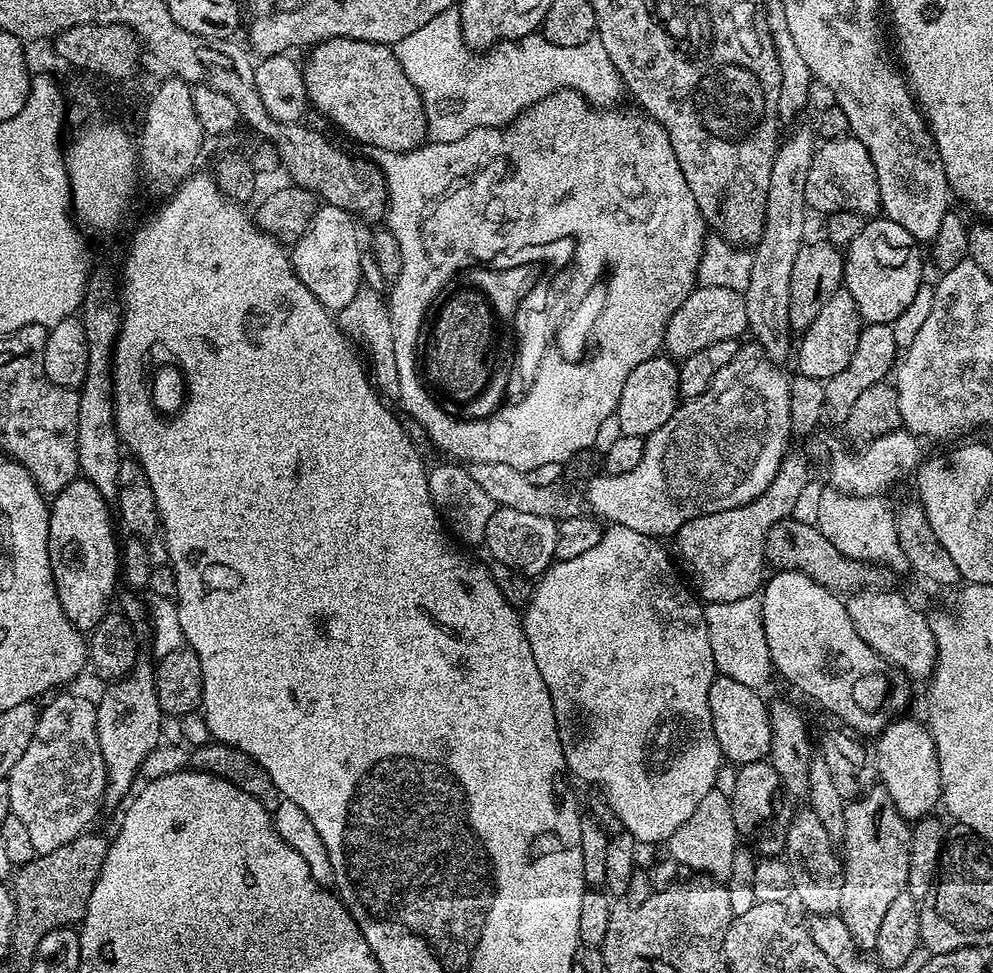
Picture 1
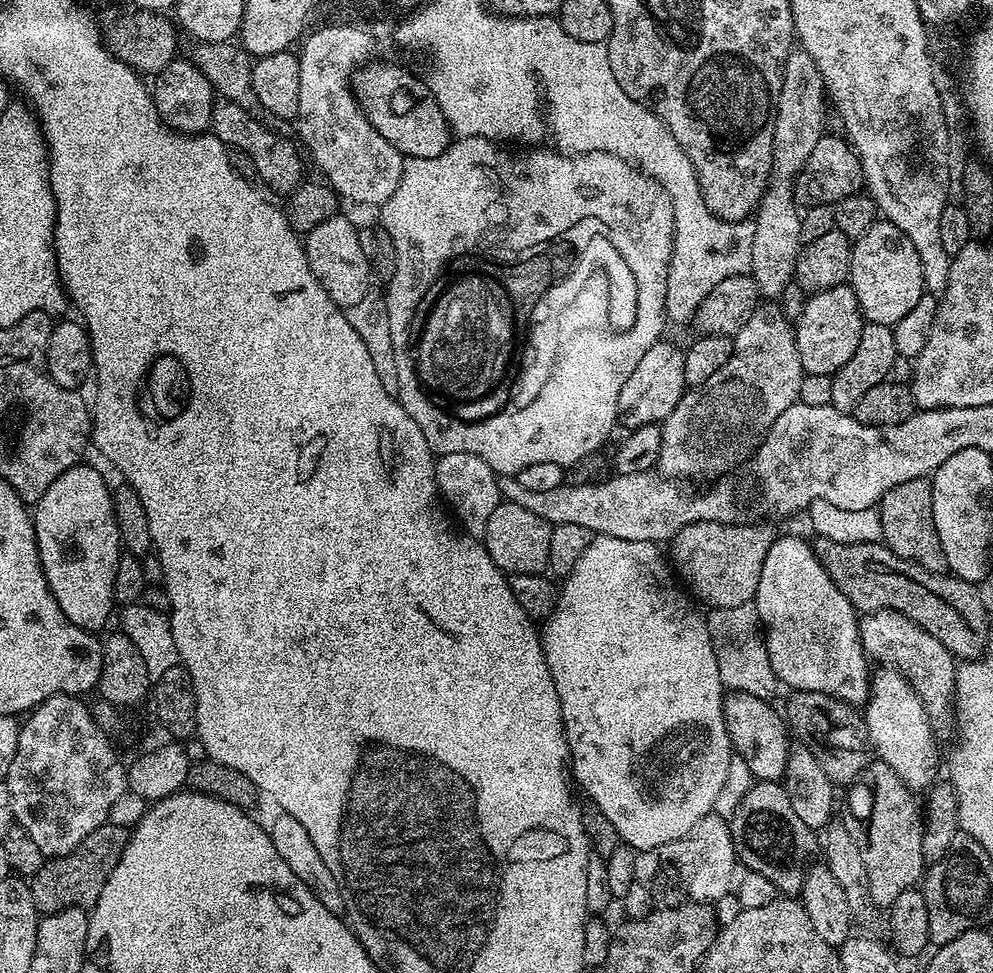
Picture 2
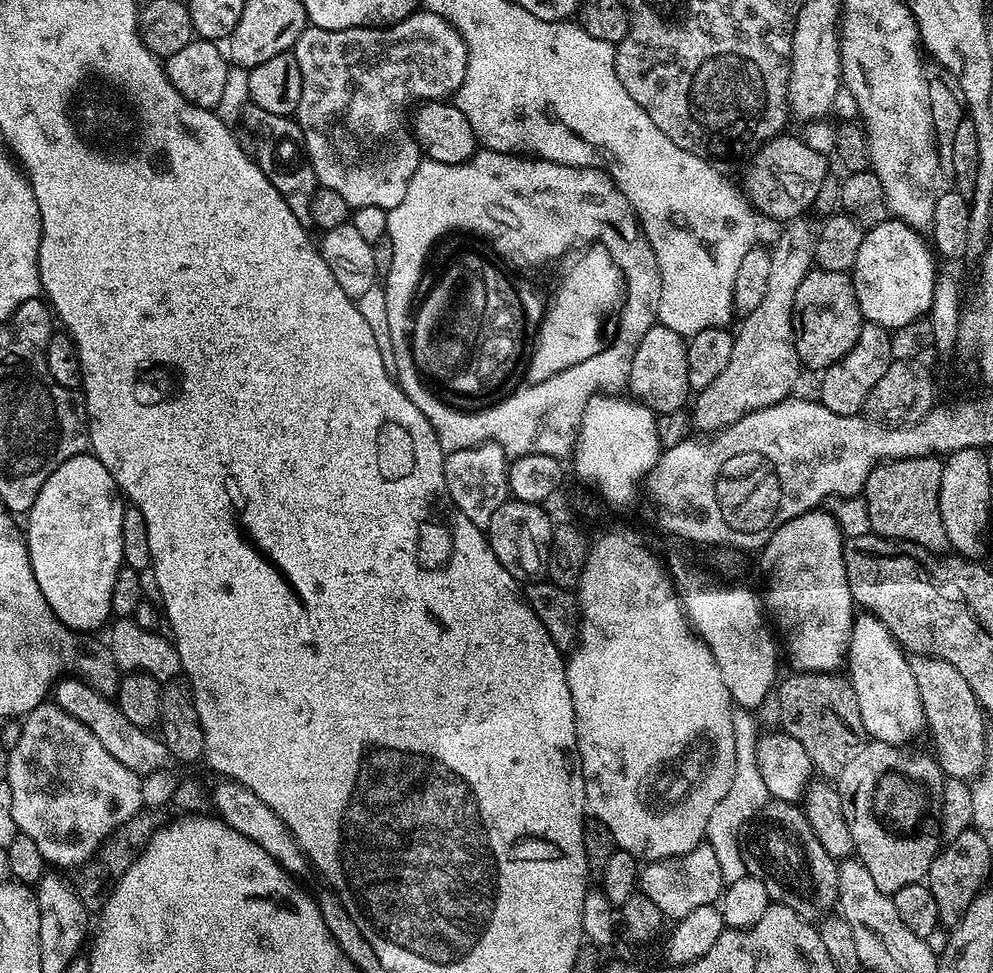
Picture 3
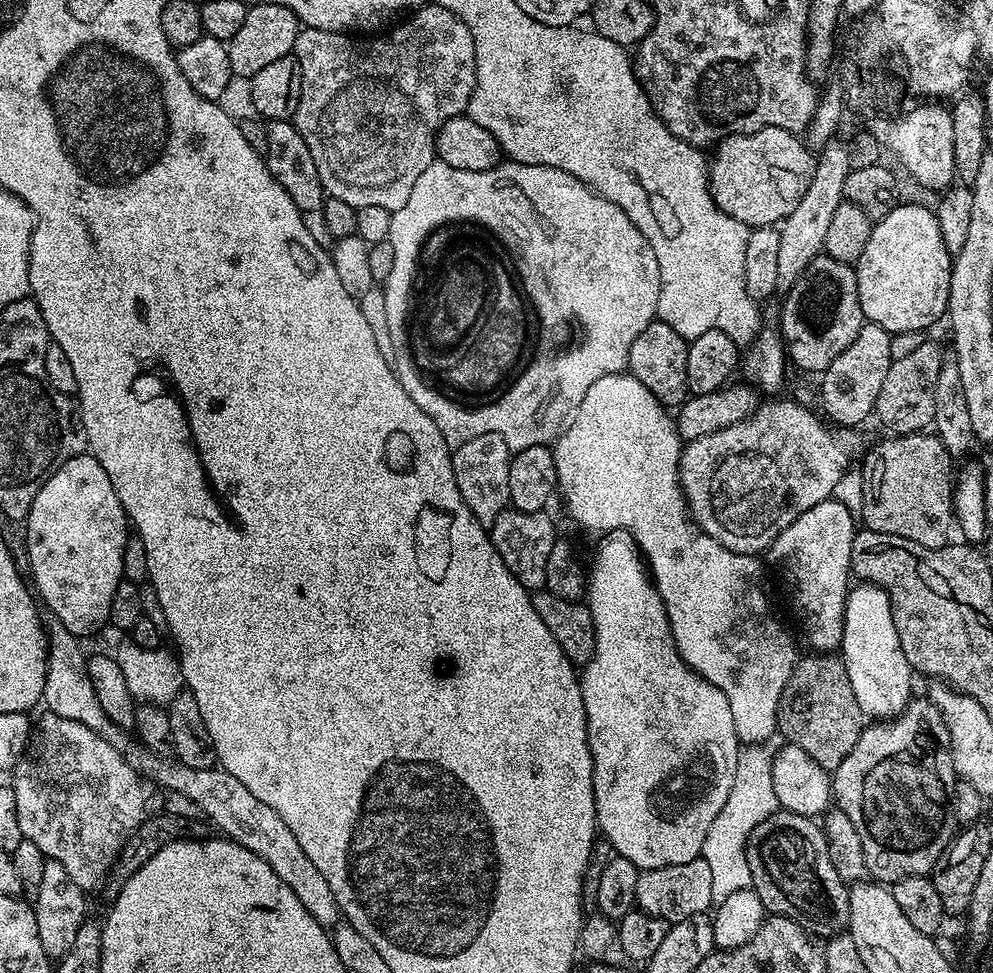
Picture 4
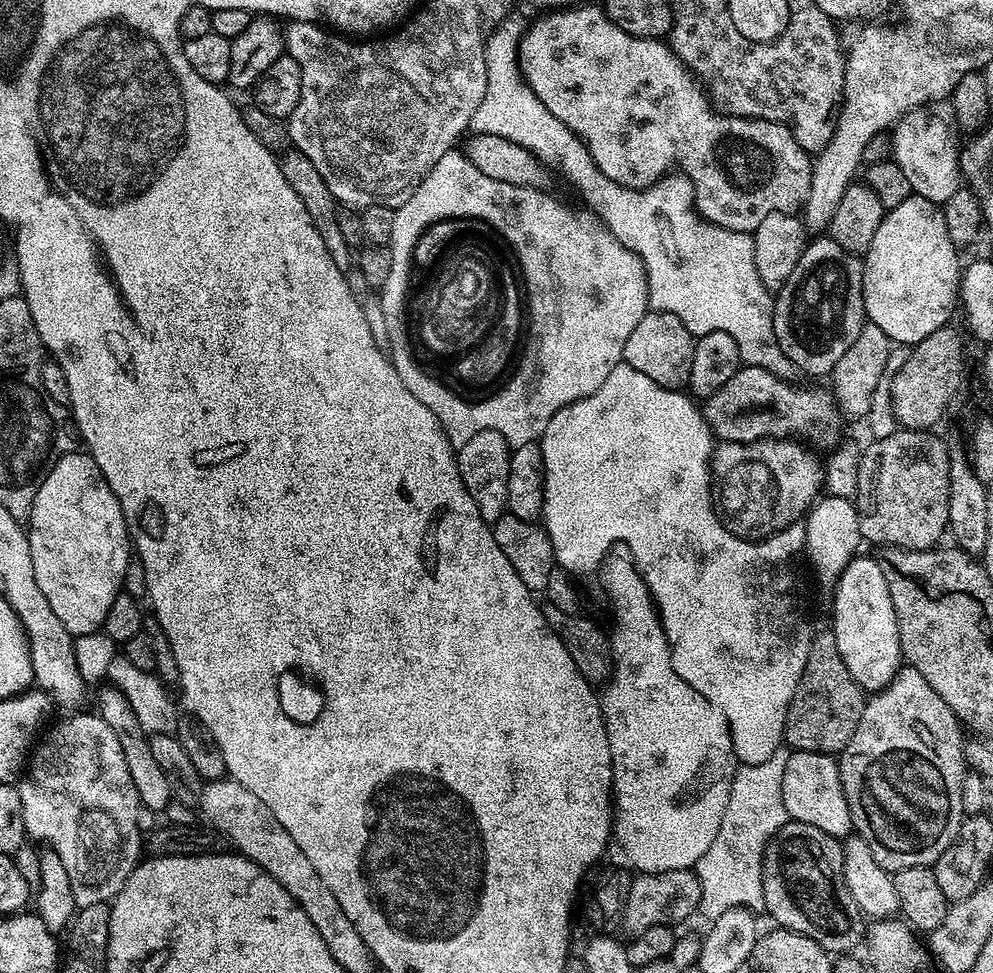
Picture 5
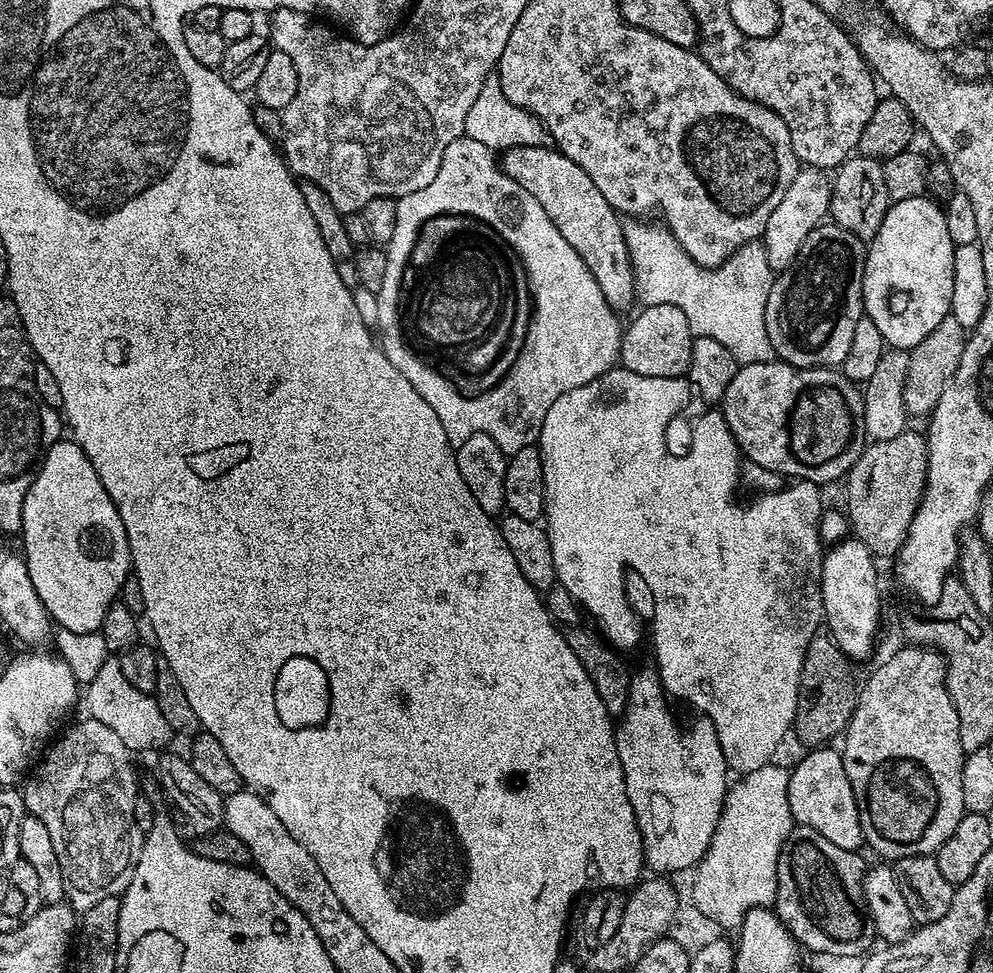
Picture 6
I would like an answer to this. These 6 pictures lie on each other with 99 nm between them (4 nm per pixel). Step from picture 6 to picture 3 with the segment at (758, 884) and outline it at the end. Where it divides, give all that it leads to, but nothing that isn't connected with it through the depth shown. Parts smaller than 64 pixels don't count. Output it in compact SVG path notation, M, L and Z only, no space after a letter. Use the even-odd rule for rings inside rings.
M737 707L732 713L732 721L734 722L734 750L736 751L734 782L730 782L730 790L726 790L726 798L722 798L718 806L714 806L713 812L710 813L710 822L706 826L706 842L718 857L719 869L722 870L725 885L733 884L746 875L740 849L740 834L744 830L744 825L753 819L770 799L766 790L766 782L762 782L762 774L758 771L757 717L749 709Z

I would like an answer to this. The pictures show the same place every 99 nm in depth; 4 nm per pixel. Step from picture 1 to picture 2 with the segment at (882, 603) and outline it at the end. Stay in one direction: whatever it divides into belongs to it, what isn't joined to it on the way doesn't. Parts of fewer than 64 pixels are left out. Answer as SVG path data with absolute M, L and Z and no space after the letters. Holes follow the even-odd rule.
M889 608L877 612L869 612L859 617L860 641L864 651L873 661L900 672L906 682L922 698L922 706L932 719L932 731L937 741L951 741L954 736L954 697L956 695L957 661L950 650L938 642L922 626L918 626L906 614L898 614Z

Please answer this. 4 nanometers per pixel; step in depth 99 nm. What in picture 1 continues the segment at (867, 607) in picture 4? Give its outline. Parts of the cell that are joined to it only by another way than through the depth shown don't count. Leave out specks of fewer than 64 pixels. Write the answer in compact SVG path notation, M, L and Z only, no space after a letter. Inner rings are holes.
M893 719L891 724L884 727L884 731L875 737L874 759L876 762L876 775L883 791L894 802L898 814L902 814L905 820L915 822L933 811L932 807L941 803L940 798L940 767L938 766L938 754L932 741L932 734L923 723L916 720Z

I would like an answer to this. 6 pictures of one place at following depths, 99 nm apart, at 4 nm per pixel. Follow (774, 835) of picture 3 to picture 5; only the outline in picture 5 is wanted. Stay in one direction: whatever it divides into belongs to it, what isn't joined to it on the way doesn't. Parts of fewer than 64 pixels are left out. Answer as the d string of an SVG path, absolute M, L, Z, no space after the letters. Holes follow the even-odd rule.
M795 822L783 824L764 851L764 912L772 915L779 927L814 938L829 954L851 953L851 948L861 947L866 940L865 914L846 890L843 853L837 837Z

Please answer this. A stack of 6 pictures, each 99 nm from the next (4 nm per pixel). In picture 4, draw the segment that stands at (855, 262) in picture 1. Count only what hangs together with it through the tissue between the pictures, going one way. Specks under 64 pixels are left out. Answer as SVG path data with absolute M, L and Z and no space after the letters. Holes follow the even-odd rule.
M897 203L886 218L875 221L870 242L854 265L865 321L882 324L893 334L924 332L931 324L943 321L948 311L952 264L953 256L942 242L935 211L920 204Z

